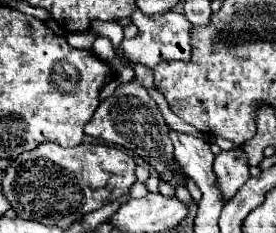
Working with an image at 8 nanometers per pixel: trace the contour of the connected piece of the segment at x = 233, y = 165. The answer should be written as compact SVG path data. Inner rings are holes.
M242 147L220 151L214 159L214 173L218 177L218 187L222 187L224 199L230 199L250 177L248 157Z

